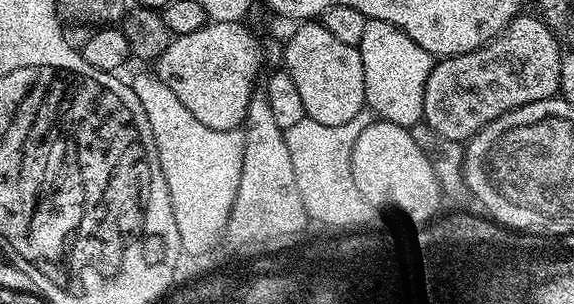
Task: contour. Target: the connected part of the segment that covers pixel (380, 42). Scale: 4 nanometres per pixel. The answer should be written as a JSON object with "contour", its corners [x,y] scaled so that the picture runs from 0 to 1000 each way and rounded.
{"contour":[[[655,63],[639,66],[624,161],[636,227],[638,349],[666,401],[711,424],[725,414],[737,388],[740,280],[754,217],[754,184],[733,161],[733,148],[714,128],[697,89]]]}

